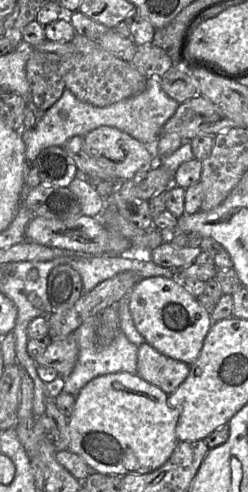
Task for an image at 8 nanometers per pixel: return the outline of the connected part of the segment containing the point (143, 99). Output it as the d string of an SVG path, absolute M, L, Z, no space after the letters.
M159 76L148 77L146 88L142 93L106 107L97 107L82 102L70 90L65 89L60 99L40 115L34 127L21 129L26 160L34 162L45 148L63 147L65 142L74 136L85 136L100 126L109 126L117 128L145 145L154 158L154 168L163 167L174 172L182 163L194 159L189 142L183 142L175 152L168 156L158 155L158 142L162 136L162 128L174 115L179 104L163 91Z

